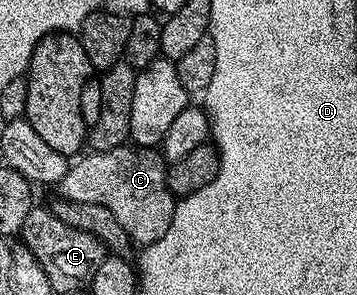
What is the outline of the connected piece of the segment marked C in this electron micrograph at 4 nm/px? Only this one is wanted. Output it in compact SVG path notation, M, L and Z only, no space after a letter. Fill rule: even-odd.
M123 146L107 152L82 154L67 167L60 185L61 199L71 204L95 204L112 210L112 218L124 226L135 245L156 242L174 217L176 198L166 185L163 157L141 146Z

